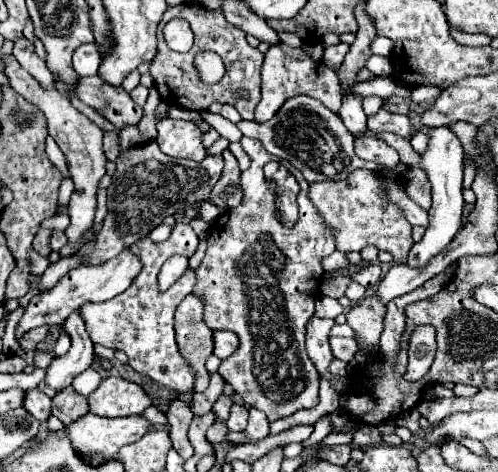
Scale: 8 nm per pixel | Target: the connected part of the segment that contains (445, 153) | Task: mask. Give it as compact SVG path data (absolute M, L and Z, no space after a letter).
M438 126L428 130L428 148L424 154L420 154L420 170L426 172L430 186L432 186L432 208L430 208L430 226L424 234L424 238L412 246L408 254L410 266L424 266L432 256L440 254L456 236L456 232L462 226L462 208L464 208L464 196L462 196L462 170L464 170L464 150L456 134L448 126Z

